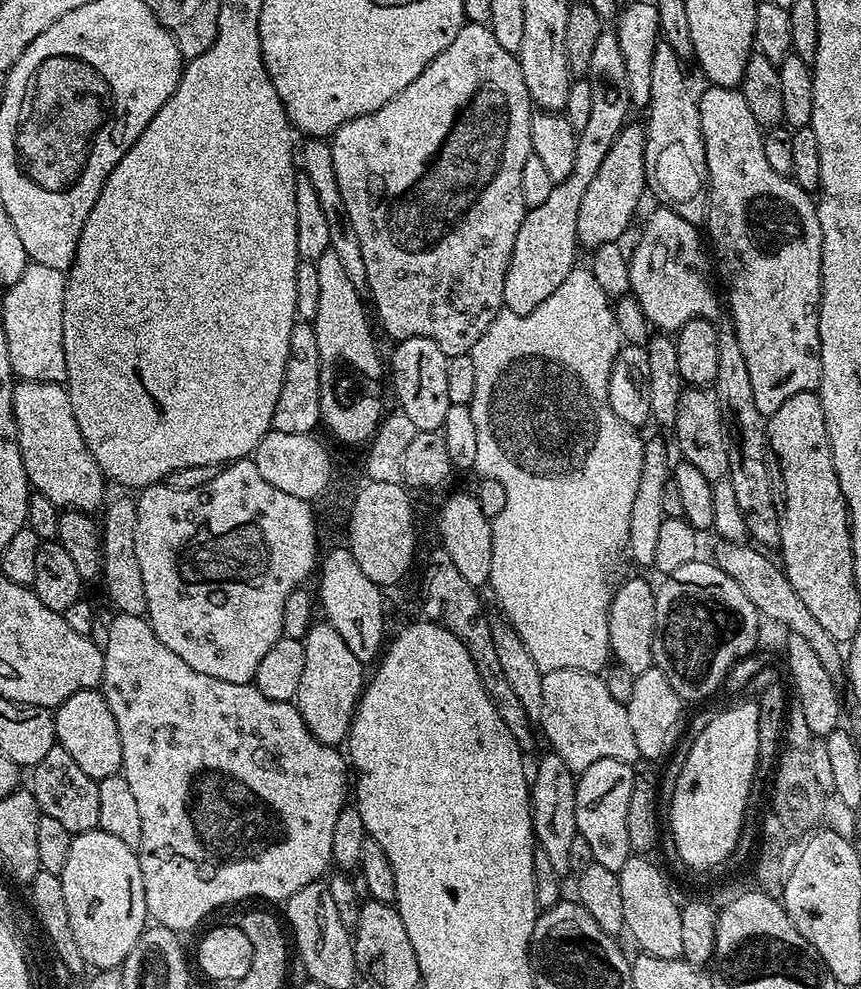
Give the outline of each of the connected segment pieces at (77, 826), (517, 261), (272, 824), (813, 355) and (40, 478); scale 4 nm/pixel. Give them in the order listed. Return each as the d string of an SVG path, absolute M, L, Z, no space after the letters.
M53 748L52 753L35 764L31 772L30 787L43 815L62 822L62 826L73 834L100 828L98 783L82 770L82 766L78 766L78 762L74 762L74 758L70 758L70 754L66 754L64 748Z
M601 31L598 42L594 45L594 54L590 54L586 79L590 84L591 109L586 128L576 137L574 150L574 168L565 181L554 184L546 202L537 208L527 209L522 226L518 226L518 238L514 238L514 254L510 258L510 266L506 270L506 286L504 287L504 308L514 314L530 314L534 306L542 306L562 282L566 282L566 274L577 267L576 252L578 245L578 210L590 181L606 154L610 154L610 146L618 138L629 119L628 108L633 107L626 78L626 66L622 62L622 52L618 46L615 31Z
M113 615L108 628L108 641L103 641L104 678L102 691L104 700L116 719L118 734L122 742L122 775L130 782L130 791L138 802L138 814L142 814L142 838L138 845L142 882L146 890L148 915L161 928L169 928L177 934L184 934L187 928L196 928L215 908L223 904L236 904L257 896L260 900L280 900L287 902L302 886L317 883L327 868L333 867L332 847L338 842L336 827L340 824L340 811L344 799L350 796L350 764L339 747L323 744L310 734L302 722L295 703L286 700L266 698L255 686L238 682L222 682L222 678L210 678L194 670L169 650L162 646L147 619L142 616Z
M705 87L704 93L699 93L700 125L702 126L702 142L706 150L706 166L708 167L708 215L706 217L706 240L710 245L711 255L714 257L714 268L724 279L728 287L728 312L732 322L732 329L736 331L738 346L742 346L742 355L746 358L746 371L750 374L750 386L754 390L754 403L763 416L770 417L782 402L794 398L794 394L803 392L816 392L820 387L820 375L822 374L822 362L820 361L820 287L822 286L822 226L818 222L816 204L813 197L803 192L796 181L778 174L771 168L770 162L766 162L766 150L764 149L764 132L750 114L741 89Z
M21 379L12 389L12 405L29 485L50 498L56 508L99 513L106 504L106 477L82 438L67 387L63 383Z

